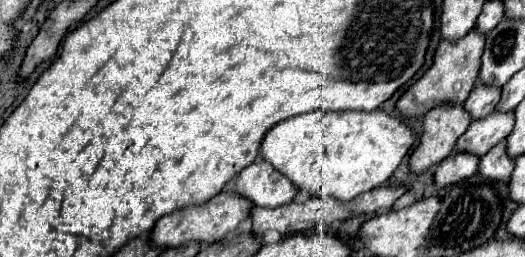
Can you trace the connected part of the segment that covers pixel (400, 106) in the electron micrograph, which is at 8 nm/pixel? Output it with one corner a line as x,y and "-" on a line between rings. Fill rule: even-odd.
468,32
456,44
440,42
434,52
432,66
400,96
400,100
396,102
396,110
402,116
424,116
428,110
440,104
462,104
468,98
470,90
476,86
476,68
480,68
482,50
484,36
476,36
476,32

